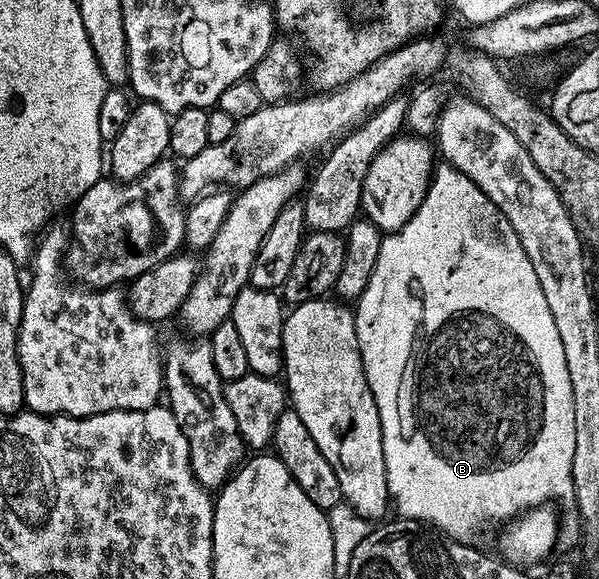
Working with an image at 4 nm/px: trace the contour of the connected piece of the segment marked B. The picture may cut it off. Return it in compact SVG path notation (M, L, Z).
M445 162L435 167L424 202L420 202L416 214L412 214L412 218L408 218L398 231L383 235L380 258L376 258L372 278L368 278L368 286L356 301L354 321L364 374L380 414L384 466L392 508L398 511L395 513L401 519L421 520L445 536L466 542L471 539L469 536L476 535L493 520L509 522L529 509L551 502L563 504L568 510L574 508L572 449L576 447L576 426L572 411L572 382L568 382L564 346L560 343L552 310L548 310L540 278L536 278L536 270L532 270L532 262L528 254L524 254L520 238L516 238L512 226L502 217L498 207L484 194L484 190L480 190L480 186L476 186L476 182L472 182L472 178L468 178L468 174Z

